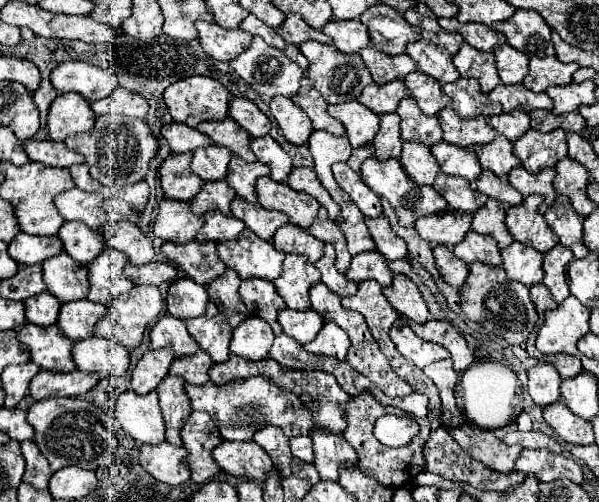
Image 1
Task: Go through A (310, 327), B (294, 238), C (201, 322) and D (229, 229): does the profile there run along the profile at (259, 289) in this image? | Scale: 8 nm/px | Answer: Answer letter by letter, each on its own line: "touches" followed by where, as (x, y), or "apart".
A: touches (276, 318)
B: apart
C: apart
D: apart

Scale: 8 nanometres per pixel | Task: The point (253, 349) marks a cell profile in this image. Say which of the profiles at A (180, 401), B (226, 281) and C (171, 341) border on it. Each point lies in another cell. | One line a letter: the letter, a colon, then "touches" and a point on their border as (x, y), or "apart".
A: apart
B: touches (241, 321)
C: apart

